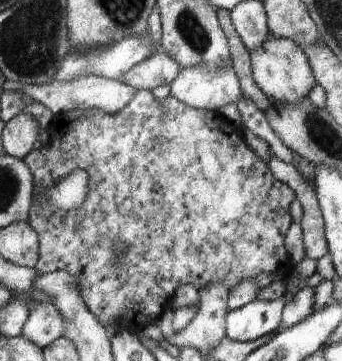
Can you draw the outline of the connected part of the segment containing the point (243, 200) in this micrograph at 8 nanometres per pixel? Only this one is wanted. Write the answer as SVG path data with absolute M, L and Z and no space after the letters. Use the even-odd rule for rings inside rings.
M137 90L133 99L116 114L95 108L79 109L79 111L70 111L68 114L56 115L46 129L45 136L47 137L47 145L36 150L33 149L22 159L33 176L34 201L28 215L28 223L37 233L40 242L39 260L34 269L38 274L51 273L55 270L65 270L67 273L71 273L77 281L77 287L81 291L85 305L103 327L107 323L113 323L113 325L117 325L117 334L122 331L138 334L149 323L155 324L181 285L193 285L197 291L203 291L211 283L223 283L230 292L241 281L249 279L261 291L263 287L267 287L271 283L285 282L285 279L289 277L293 263L290 261L285 247L285 237L291 223L293 223L289 207L296 197L295 192L286 183L275 179L271 166L265 165L255 155L255 151L245 143L241 128L226 120L218 111L195 109L175 97L167 96L158 101L153 97L151 91ZM77 169L87 173L87 183L89 183L87 199L83 201L83 205L65 213L65 211L55 211L55 209L51 209L51 205L47 205L47 201L41 201L41 195L47 197L47 189L53 183L65 179L69 173L73 173ZM117 241L125 243L125 251L121 255L117 255L113 249Z

